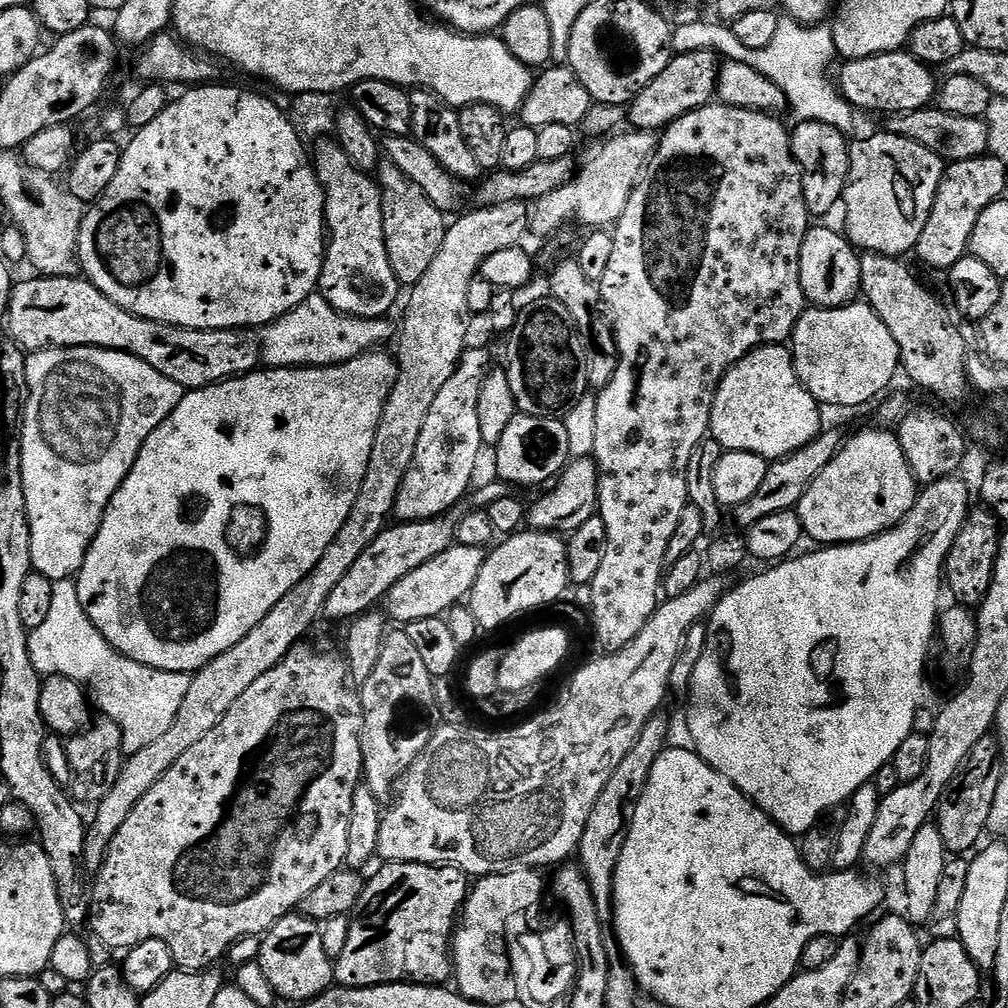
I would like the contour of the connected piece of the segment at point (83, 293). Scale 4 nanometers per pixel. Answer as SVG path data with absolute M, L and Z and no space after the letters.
M37 275L35 279L13 287L6 321L12 341L25 353L47 348L113 348L146 361L185 390L247 375L261 363L262 342L253 329L194 330L154 322L122 310L118 302L110 302L98 286L79 275Z

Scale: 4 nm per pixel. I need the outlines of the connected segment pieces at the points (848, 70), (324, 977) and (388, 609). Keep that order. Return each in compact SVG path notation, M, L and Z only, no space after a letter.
M901 50L899 52L883 52L877 56L858 58L841 63L840 80L838 89L844 99L847 100L853 109L861 108L864 112L909 112L910 110L922 110L929 107L938 96L938 76L936 76L929 65L924 64L918 58L914 58L911 51Z
M299 911L288 913L267 932L260 942L258 962L270 986L274 986L281 1001L293 1000L303 1005L315 1000L334 984L334 961L322 950L322 927L311 917Z
M453 543L442 554L430 558L430 562L422 562L422 566L418 566L418 570L410 570L406 578L398 578L398 582L394 582L394 586L384 596L382 608L387 619L397 620L397 625L407 626L410 622L418 622L418 618L443 617L456 604L471 597L485 555L485 549L478 546Z

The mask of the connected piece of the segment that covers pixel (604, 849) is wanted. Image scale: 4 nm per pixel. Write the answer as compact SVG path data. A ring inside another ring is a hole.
M664 714L652 716L650 722L642 726L642 734L638 734L634 746L630 746L630 754L626 754L626 758L618 762L618 770L610 774L610 782L602 786L602 794L598 794L598 802L594 802L594 810L590 810L590 818L586 818L586 830L582 830L578 849L578 863L590 882L590 890L594 894L600 919L605 922L611 921L614 916L612 891L622 846L628 837L628 824L650 778L650 770L654 770L654 762L663 754L669 743L668 731L671 728L672 724Z

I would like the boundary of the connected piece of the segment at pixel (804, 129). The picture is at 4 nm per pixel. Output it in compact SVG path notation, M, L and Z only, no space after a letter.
M802 121L791 129L792 153L804 175L804 197L809 217L828 216L841 207L850 174L850 140L834 126Z

